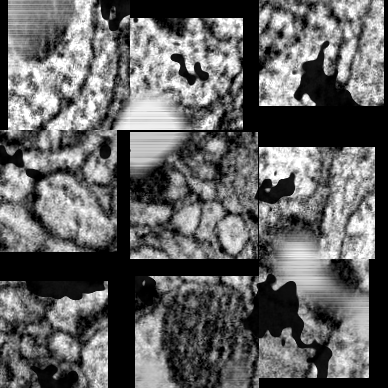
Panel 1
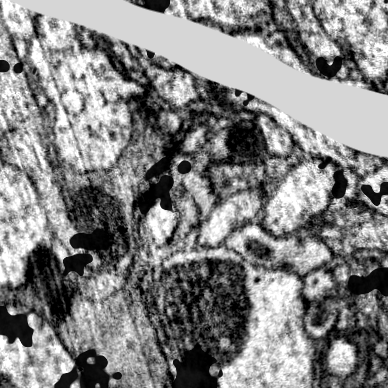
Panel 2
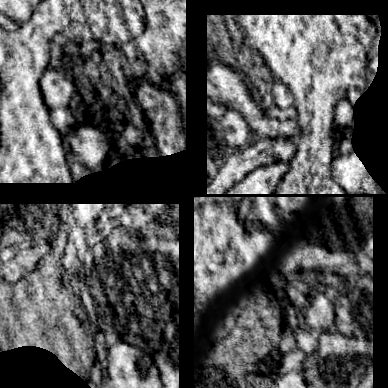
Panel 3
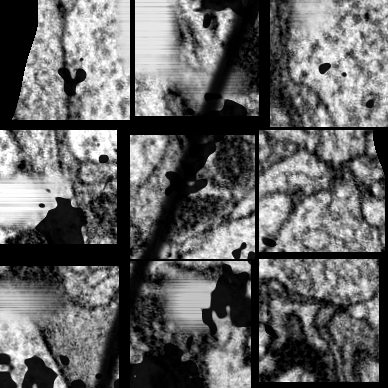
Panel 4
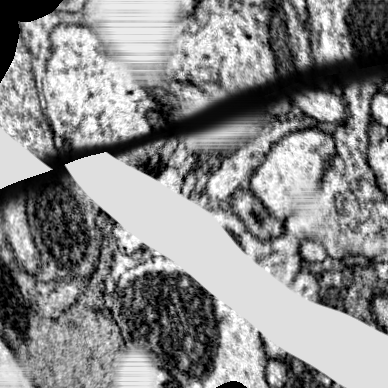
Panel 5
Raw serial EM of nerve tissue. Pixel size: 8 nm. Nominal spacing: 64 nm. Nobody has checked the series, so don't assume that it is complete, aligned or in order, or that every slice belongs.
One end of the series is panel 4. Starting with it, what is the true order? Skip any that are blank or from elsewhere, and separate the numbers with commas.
4, 3, 5, 2, 1

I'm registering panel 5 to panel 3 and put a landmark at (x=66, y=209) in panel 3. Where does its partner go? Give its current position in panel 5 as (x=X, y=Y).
(x=108, y=239)

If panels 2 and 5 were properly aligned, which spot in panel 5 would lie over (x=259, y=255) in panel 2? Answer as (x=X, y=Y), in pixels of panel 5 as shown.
(x=257, y=228)

